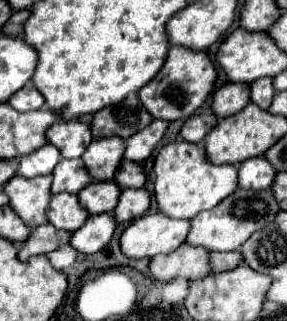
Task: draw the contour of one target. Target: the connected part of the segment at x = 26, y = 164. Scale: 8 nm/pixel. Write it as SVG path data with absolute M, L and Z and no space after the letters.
M46 144L40 150L26 154L24 158L18 158L18 174L24 178L34 178L42 174L52 174L54 166L60 162L60 152L56 146Z

